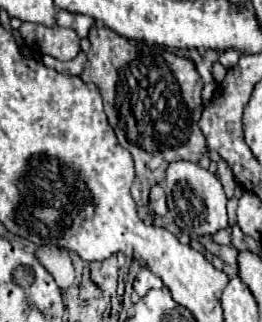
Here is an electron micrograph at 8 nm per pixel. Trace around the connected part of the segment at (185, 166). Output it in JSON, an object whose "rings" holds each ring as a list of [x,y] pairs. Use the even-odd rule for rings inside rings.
{"rings":[[[177,160],[171,162],[167,168],[167,180],[165,180],[165,194],[167,194],[167,206],[169,214],[173,216],[173,222],[185,232],[195,232],[197,236],[211,236],[221,228],[227,228],[227,198],[223,192],[223,186],[215,174],[201,168],[195,162]]]}

